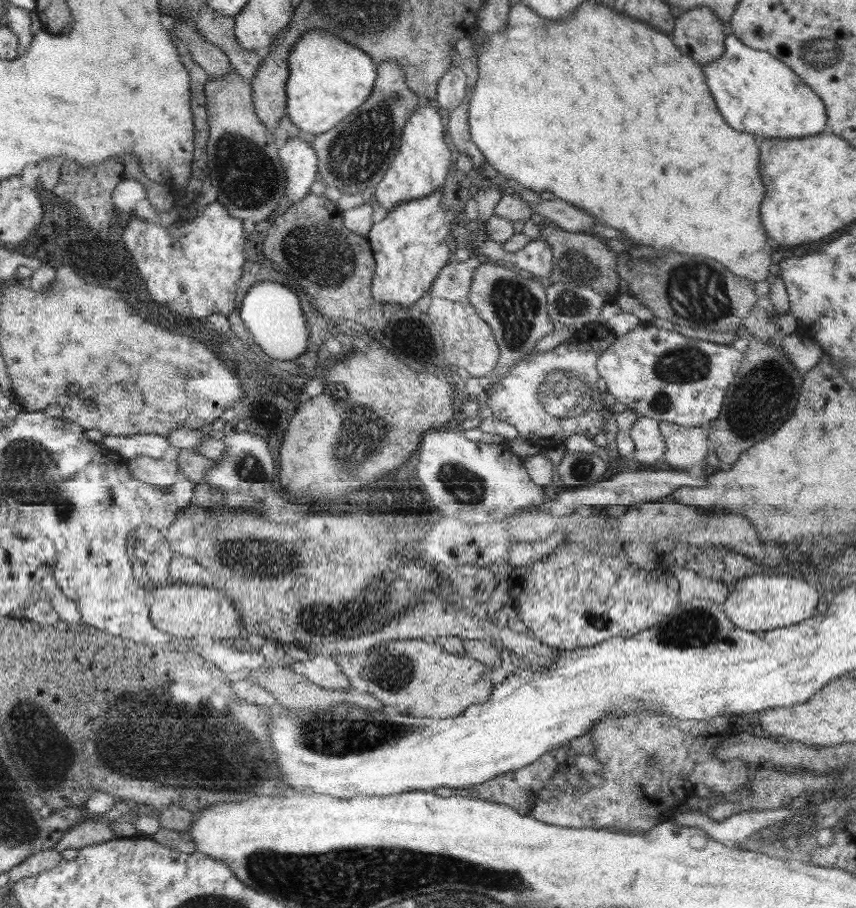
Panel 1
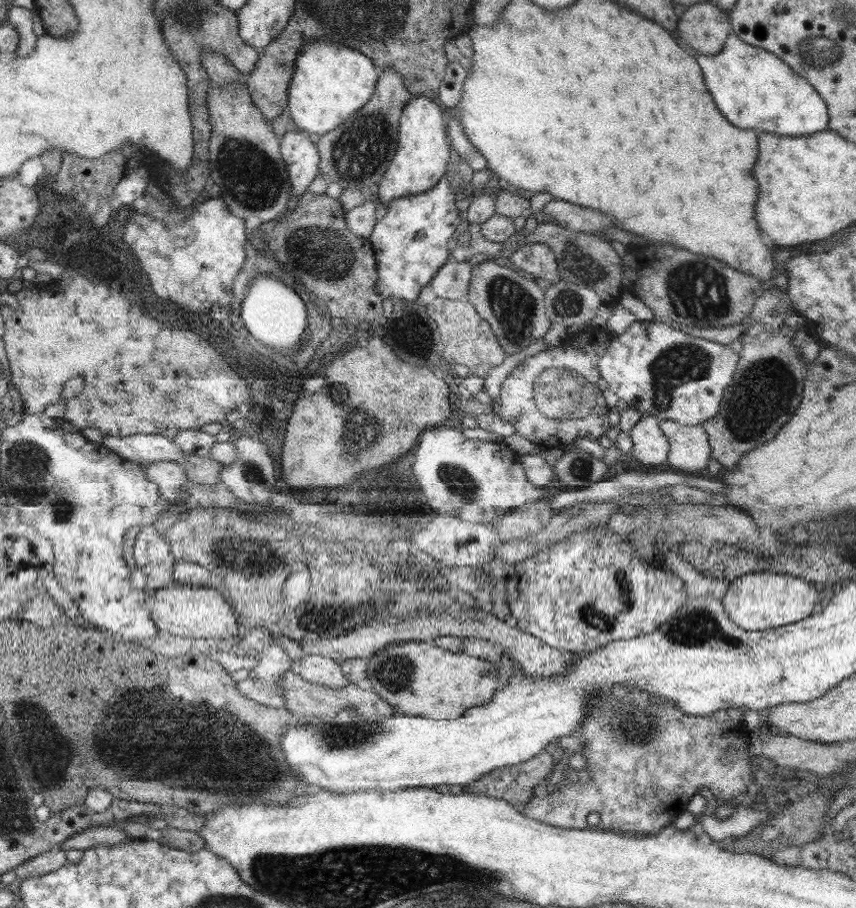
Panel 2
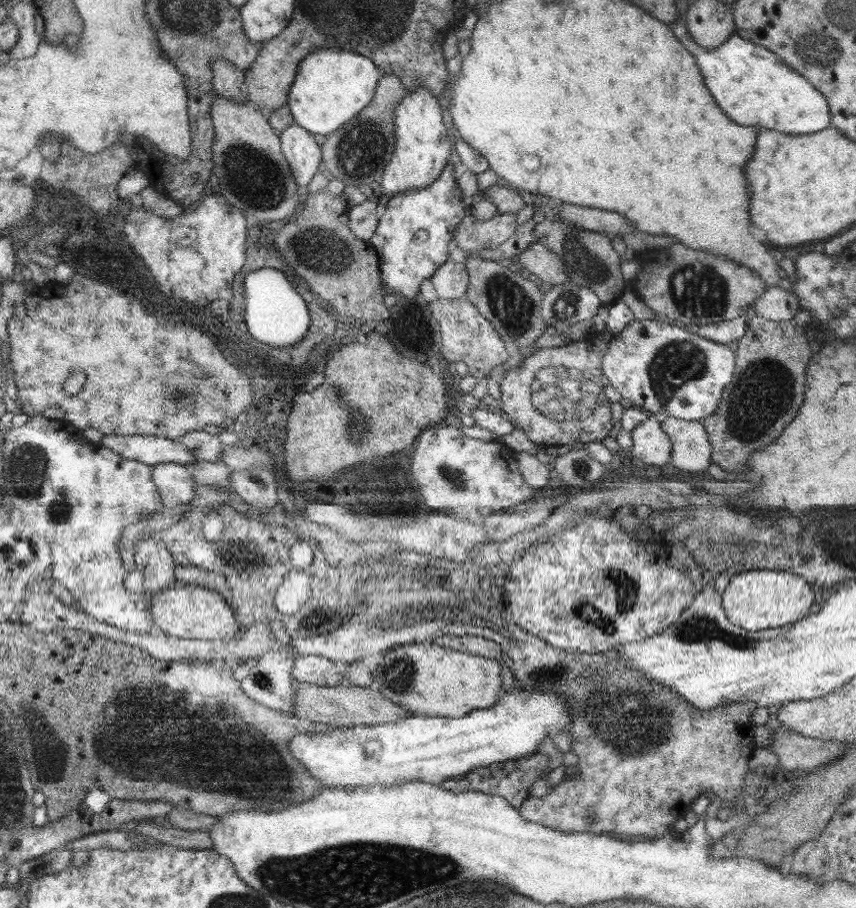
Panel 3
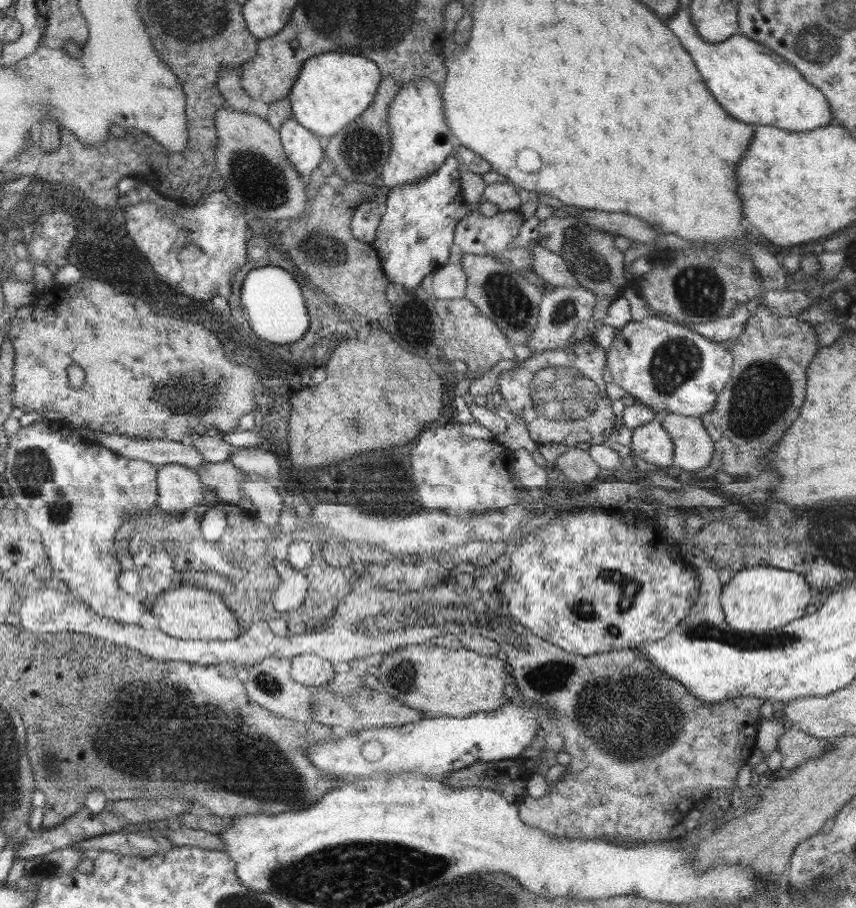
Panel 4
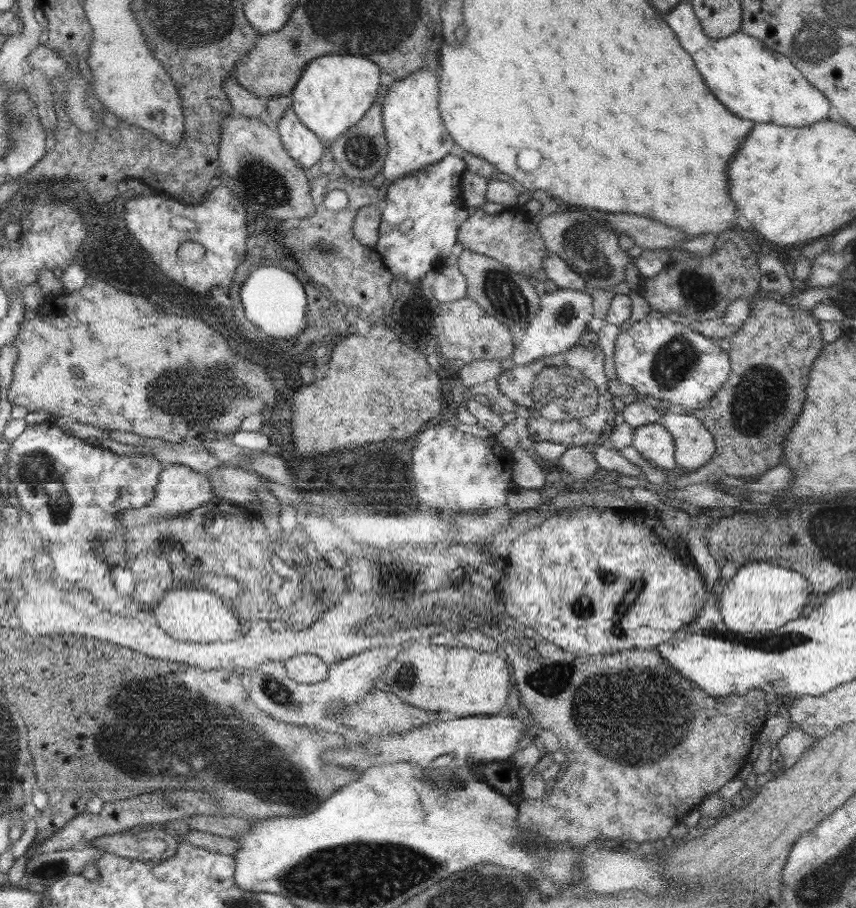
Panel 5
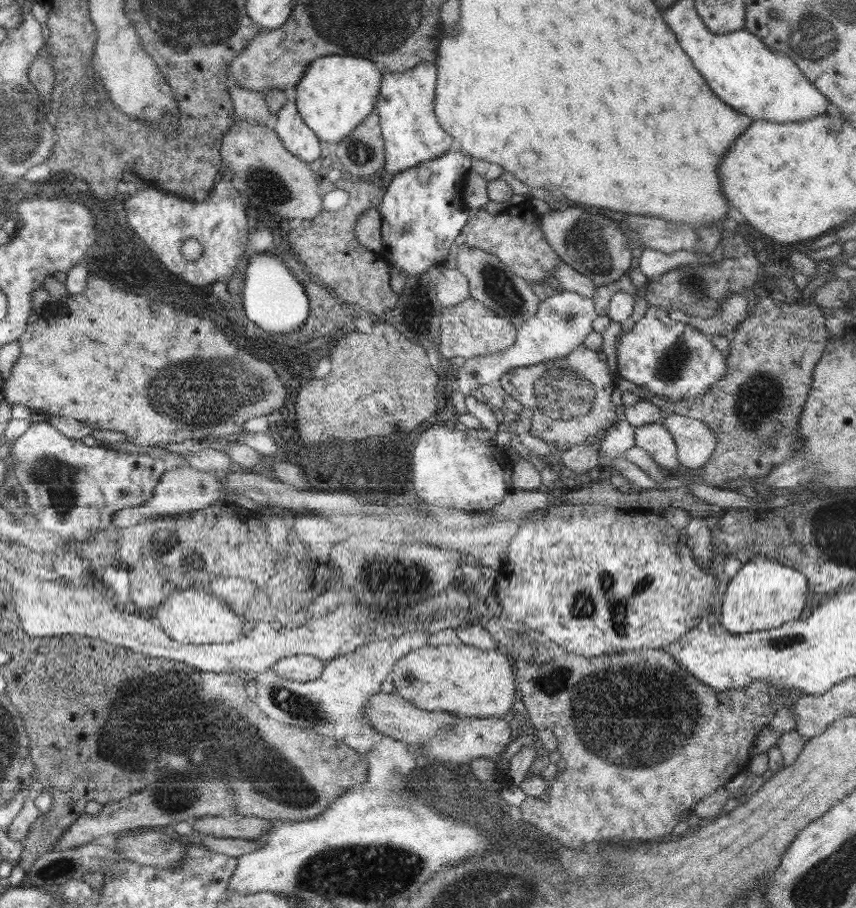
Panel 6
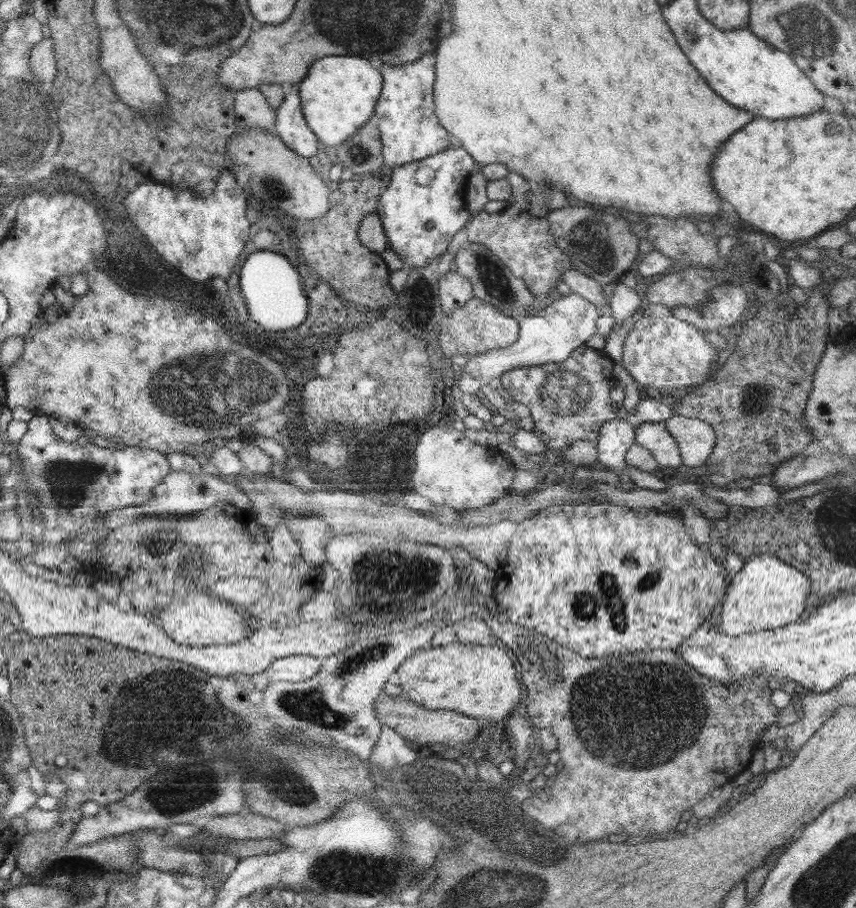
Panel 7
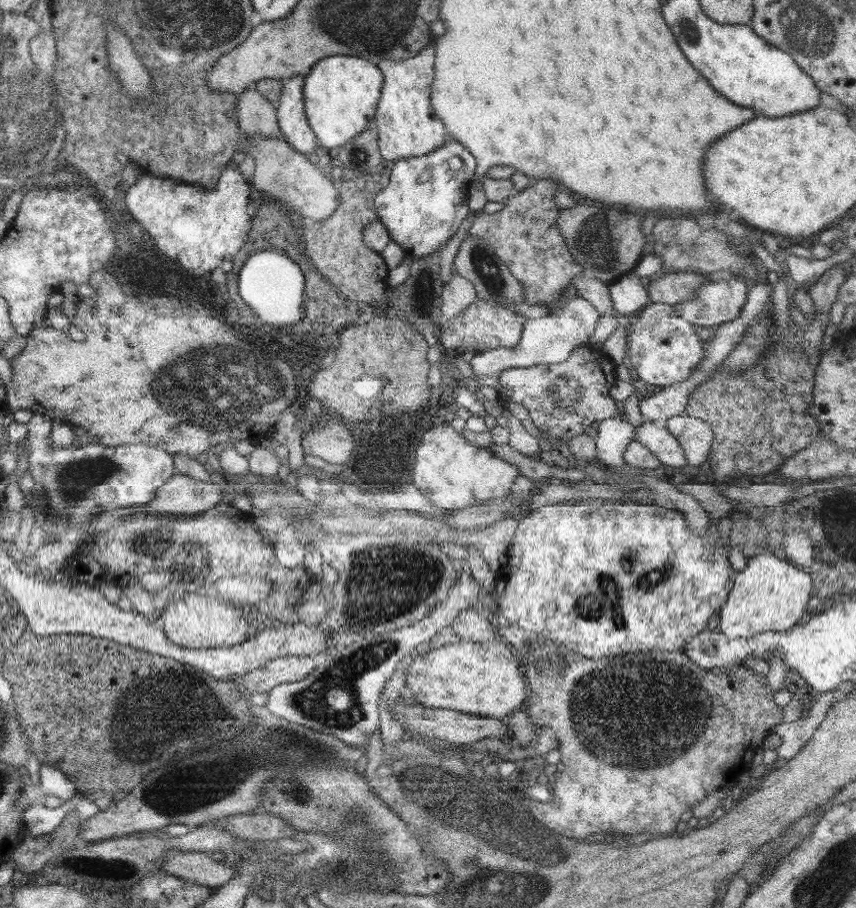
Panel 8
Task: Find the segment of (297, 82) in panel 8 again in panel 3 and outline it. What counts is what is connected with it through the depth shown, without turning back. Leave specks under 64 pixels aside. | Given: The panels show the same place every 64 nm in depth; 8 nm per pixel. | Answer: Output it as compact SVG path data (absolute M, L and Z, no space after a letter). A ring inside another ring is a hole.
M295 123L279 135L282 154L290 165L296 183L298 186L308 186L314 174L322 170L321 148L314 135Z

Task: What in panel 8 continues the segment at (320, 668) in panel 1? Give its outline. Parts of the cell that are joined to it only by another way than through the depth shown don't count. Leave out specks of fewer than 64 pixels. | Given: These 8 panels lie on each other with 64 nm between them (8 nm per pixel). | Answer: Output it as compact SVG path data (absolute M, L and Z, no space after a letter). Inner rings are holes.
M288 655L270 660L263 668L246 672L240 678L245 693L269 692L278 684L303 680L318 666L319 659L304 655Z

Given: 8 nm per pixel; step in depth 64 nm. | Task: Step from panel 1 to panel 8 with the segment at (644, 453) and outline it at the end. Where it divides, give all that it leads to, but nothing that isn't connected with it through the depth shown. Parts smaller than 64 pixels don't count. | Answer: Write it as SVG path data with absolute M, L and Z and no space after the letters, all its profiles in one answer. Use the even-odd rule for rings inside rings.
M646 421L635 429L634 439L639 440L666 466L680 468L687 465L682 445L666 427L660 428L653 421Z

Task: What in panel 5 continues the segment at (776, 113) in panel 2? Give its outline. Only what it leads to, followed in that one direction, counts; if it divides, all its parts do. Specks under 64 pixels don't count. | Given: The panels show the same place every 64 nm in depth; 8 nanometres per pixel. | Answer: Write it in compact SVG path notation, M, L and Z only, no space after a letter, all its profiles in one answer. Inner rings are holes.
M686 1L678 3L663 17L668 22L667 25L674 30L674 34L678 36L682 48L694 58L696 68L704 76L705 84L710 88L713 96L718 98L735 116L743 120L750 120L755 124L776 124L790 128L802 128L828 119L828 112L831 109L829 100L806 81L790 58L768 49L760 40L742 31L732 33L724 38L709 37L694 14L692 5Z

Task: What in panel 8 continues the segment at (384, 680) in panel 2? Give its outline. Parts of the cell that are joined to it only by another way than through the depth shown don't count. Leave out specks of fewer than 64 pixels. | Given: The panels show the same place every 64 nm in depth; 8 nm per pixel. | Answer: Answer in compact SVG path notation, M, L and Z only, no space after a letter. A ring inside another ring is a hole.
M450 625L444 626L439 633L435 634L429 644L430 650L418 656L410 669L407 669L405 692L412 696L417 704L430 708L454 709L458 712L501 720L506 720L522 708L522 702L526 700L527 684L524 681L524 672L515 659L514 650L508 643L499 639L486 642L463 642Z

